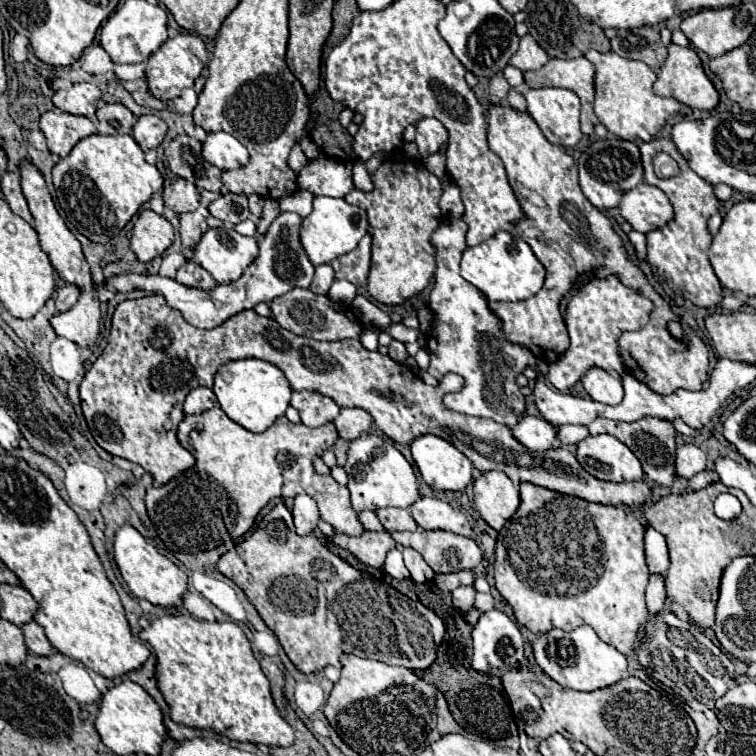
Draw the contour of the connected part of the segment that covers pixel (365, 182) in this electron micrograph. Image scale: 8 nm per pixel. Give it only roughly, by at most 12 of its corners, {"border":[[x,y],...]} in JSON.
{"border":[[355,161],[353,183],[361,191],[373,189],[365,161]]}

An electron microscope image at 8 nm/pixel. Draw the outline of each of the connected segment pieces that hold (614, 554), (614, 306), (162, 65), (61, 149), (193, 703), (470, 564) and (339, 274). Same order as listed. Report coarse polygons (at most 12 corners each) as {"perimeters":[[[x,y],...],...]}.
{"perimeters":[[[521,483],[495,587],[539,635],[627,657],[649,617],[645,527]],[[617,275],[567,303],[567,351],[547,367],[569,391],[591,367],[625,375],[617,339],[649,323],[653,303]],[[179,33],[149,57],[151,93],[169,101],[193,87],[205,43]],[[51,109],[39,127],[51,153],[67,157],[97,133],[87,117]],[[155,619],[175,723],[293,745],[233,621]],[[417,529],[389,531],[419,551],[435,573],[475,569],[483,553],[475,539]],[[371,235],[353,253],[331,261],[337,279],[365,285],[371,266]]]}

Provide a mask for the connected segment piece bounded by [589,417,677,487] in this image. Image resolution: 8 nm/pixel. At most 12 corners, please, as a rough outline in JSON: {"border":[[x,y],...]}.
{"border":[[597,417],[591,435],[609,433],[639,457],[651,485],[673,485],[671,421]]}

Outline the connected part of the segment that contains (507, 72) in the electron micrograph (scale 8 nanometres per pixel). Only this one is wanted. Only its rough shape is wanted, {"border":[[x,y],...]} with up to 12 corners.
{"border":[[507,65],[503,77],[511,87],[523,85],[523,73]]}

